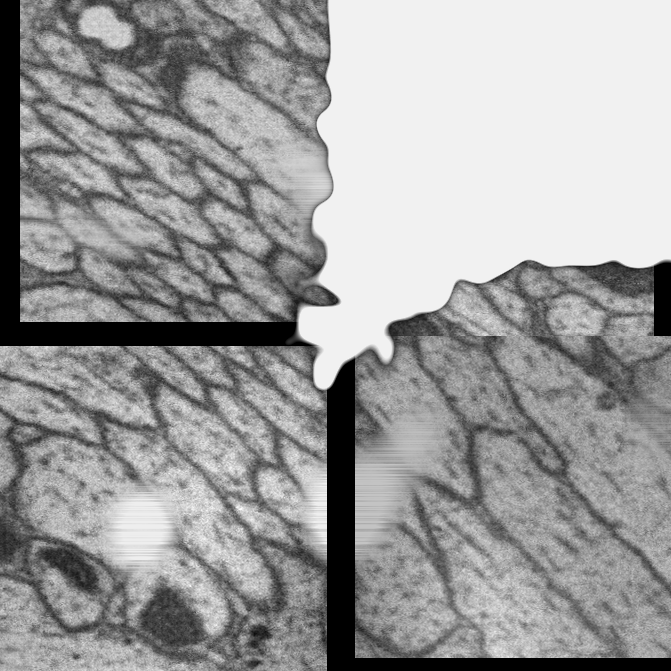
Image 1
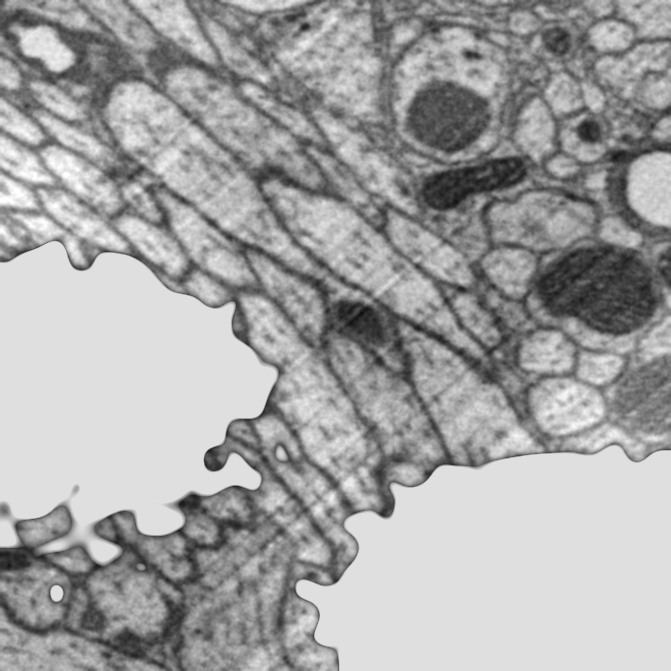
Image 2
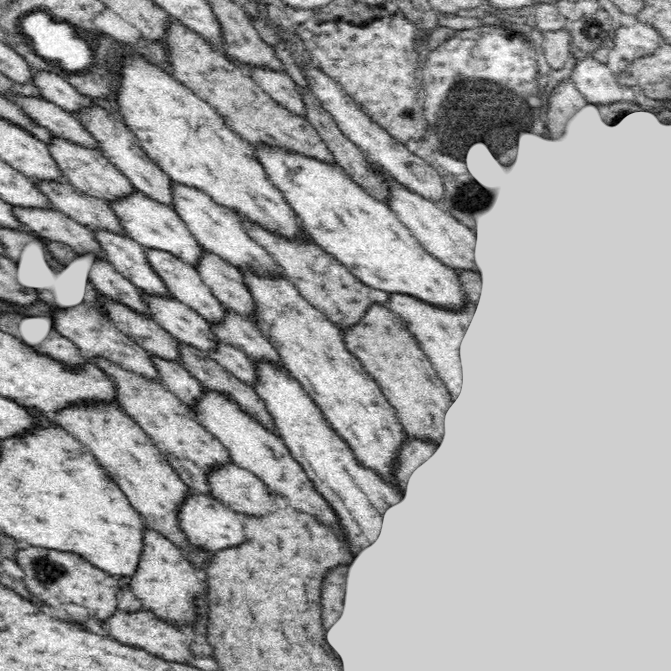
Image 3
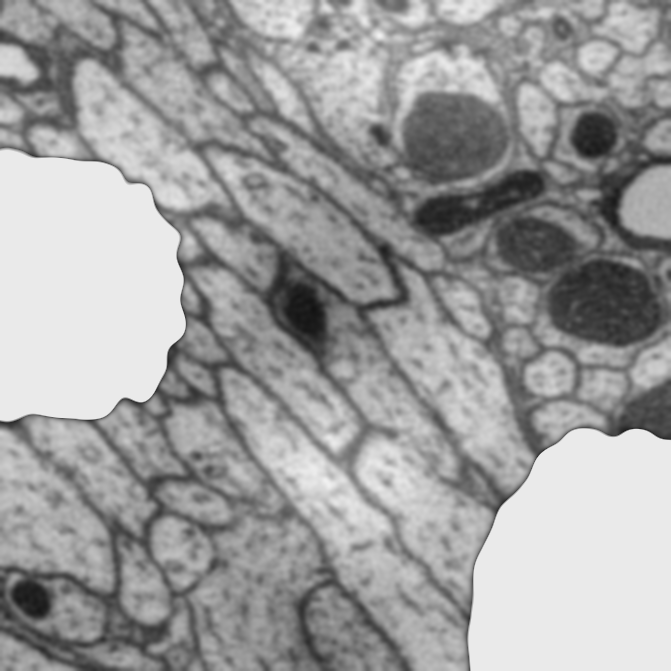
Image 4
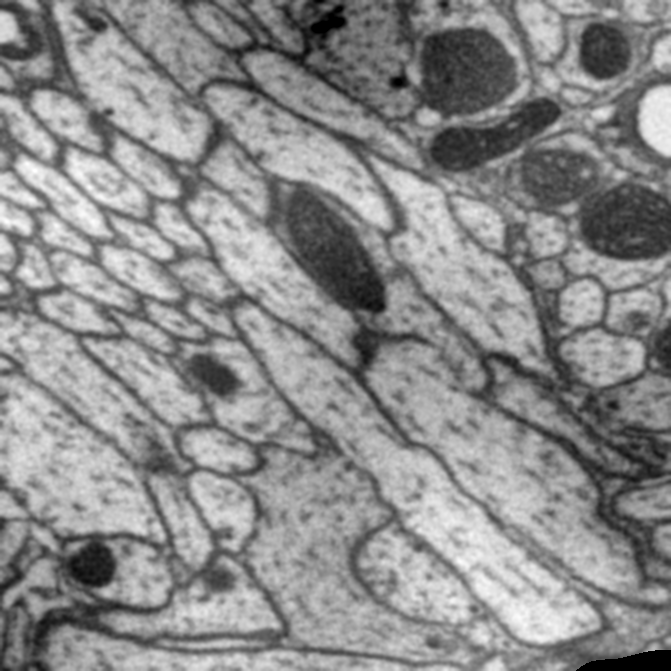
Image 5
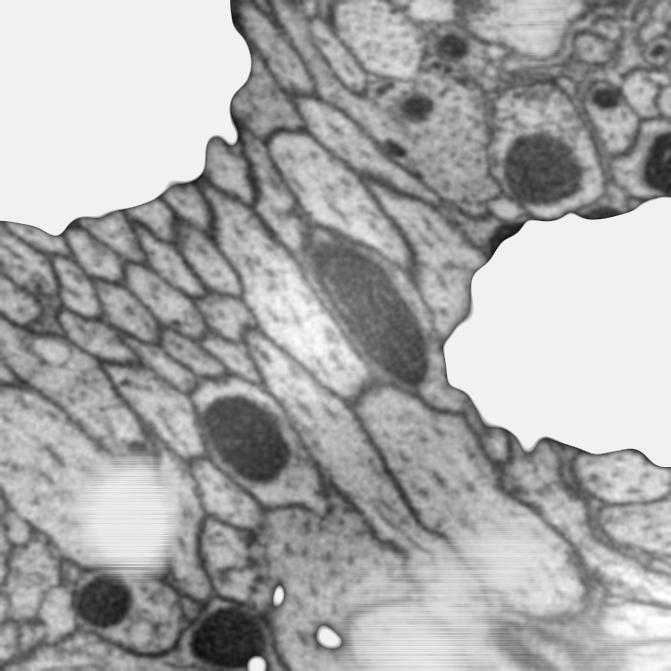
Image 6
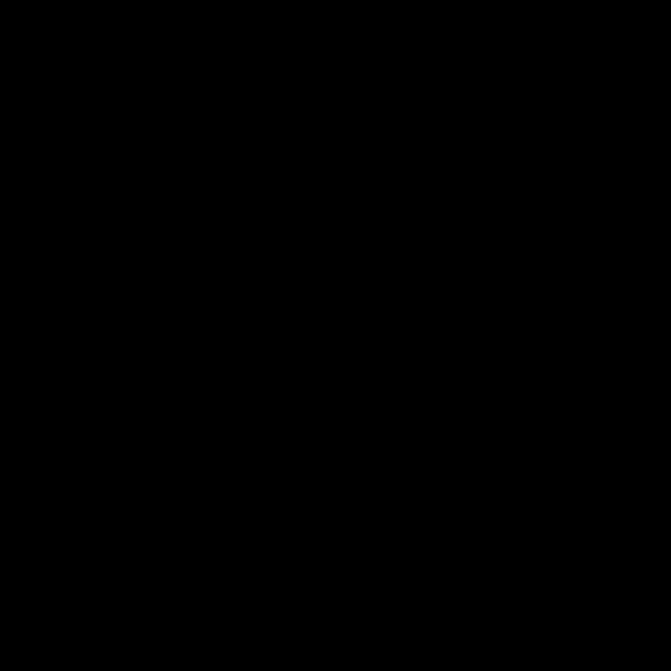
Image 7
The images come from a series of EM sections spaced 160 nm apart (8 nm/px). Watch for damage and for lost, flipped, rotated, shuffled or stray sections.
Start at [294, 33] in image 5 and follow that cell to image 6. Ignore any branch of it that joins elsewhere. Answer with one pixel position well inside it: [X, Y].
[347, 71]

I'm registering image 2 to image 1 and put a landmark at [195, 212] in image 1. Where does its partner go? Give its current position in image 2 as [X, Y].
[131, 247]

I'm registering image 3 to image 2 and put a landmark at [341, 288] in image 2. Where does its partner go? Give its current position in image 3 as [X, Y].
[368, 287]

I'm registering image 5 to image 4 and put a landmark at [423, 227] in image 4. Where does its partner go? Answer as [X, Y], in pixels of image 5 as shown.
[434, 158]

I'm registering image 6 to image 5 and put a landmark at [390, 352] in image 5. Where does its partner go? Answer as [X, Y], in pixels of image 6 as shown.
[416, 430]

